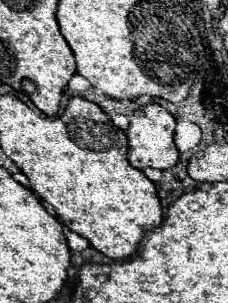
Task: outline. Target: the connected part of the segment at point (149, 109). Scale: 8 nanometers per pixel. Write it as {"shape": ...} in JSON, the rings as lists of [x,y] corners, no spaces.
{"shape":[[[147,105],[131,113],[131,125],[127,129],[127,143],[129,143],[129,163],[135,169],[171,169],[179,162],[180,151],[175,147],[175,117],[169,115],[161,105]]]}

